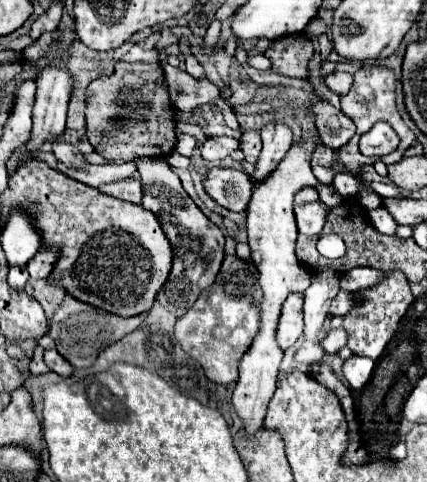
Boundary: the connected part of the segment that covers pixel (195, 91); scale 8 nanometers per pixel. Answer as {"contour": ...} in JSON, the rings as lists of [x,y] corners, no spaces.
{"contour":[[[160,63],[160,65],[162,65],[162,71],[164,71],[164,77],[170,85],[172,105],[176,109],[194,111],[194,109],[201,108],[207,103],[218,105],[218,109],[224,115],[224,123],[232,129],[238,129],[238,121],[236,121],[232,107],[222,99],[220,89],[212,81],[208,81],[206,77],[196,79],[196,77],[188,75],[186,71],[176,69],[168,63]]]}

